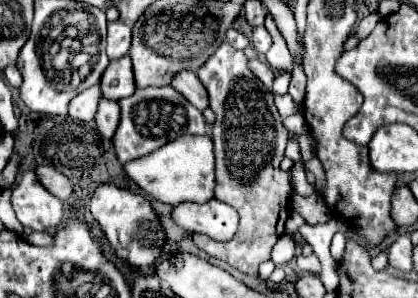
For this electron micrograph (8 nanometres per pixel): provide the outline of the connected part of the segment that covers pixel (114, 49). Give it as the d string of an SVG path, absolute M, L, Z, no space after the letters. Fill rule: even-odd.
M117 20L117 22L109 22L109 32L107 32L107 56L111 60L121 58L129 52L131 46L131 28Z

